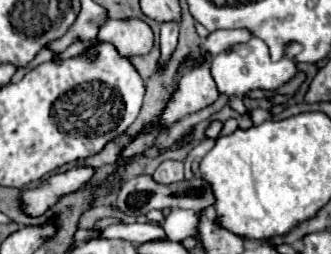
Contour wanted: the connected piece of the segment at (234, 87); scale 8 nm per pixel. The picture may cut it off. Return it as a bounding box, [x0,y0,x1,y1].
[210,37,300,95]

